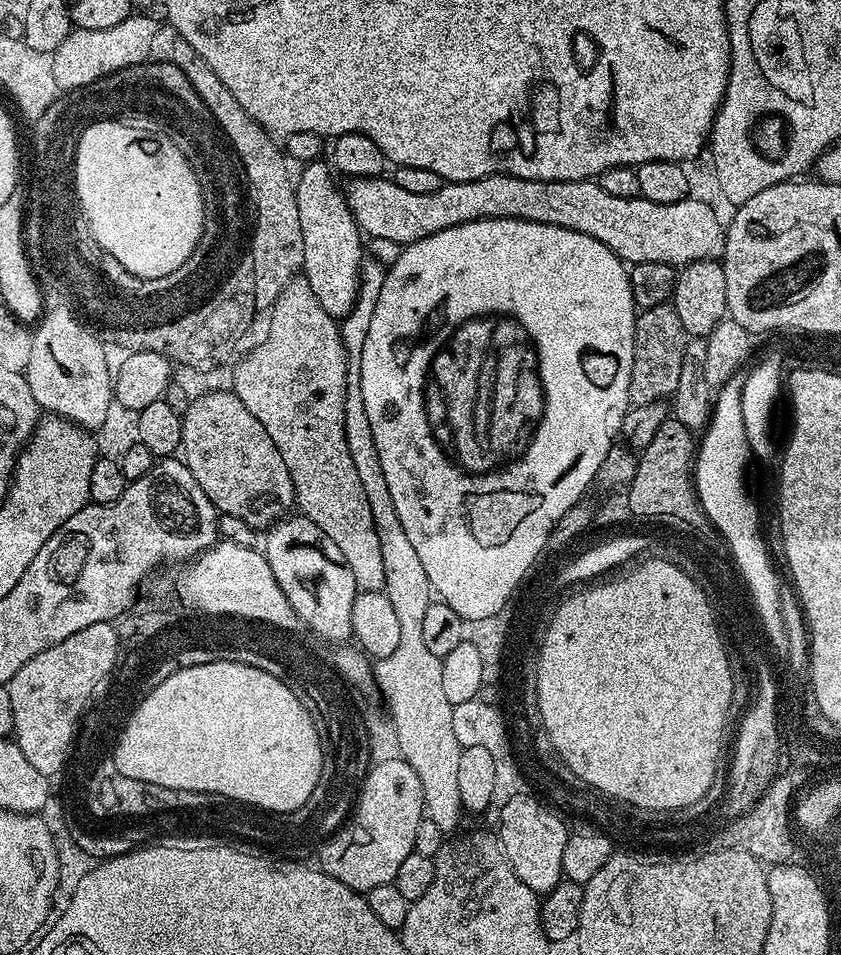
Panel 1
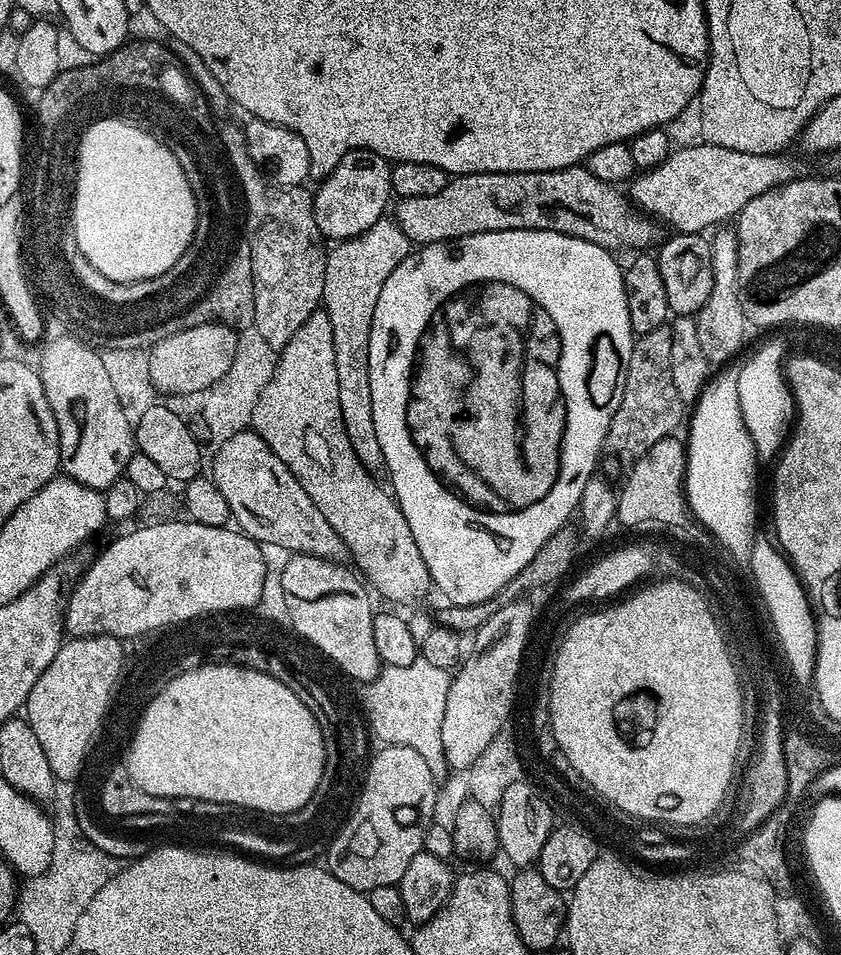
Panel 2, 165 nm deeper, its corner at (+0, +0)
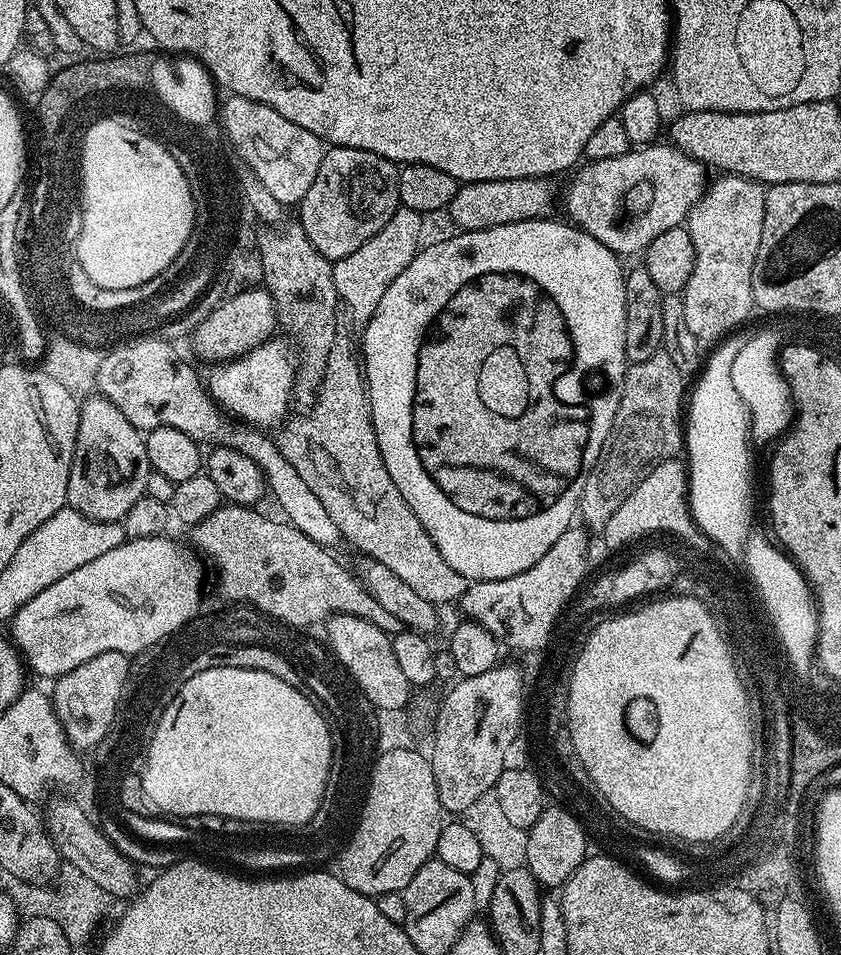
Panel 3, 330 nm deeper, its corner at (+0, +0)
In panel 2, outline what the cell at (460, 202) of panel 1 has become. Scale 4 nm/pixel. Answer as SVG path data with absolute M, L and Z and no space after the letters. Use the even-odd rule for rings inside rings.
M573 166L546 170L545 172L466 172L456 174L448 185L438 194L429 194L427 198L397 199L394 204L394 219L411 240L413 245L437 244L443 240L460 240L463 236L473 236L483 232L501 232L502 230L546 230L582 238L594 242L594 246L607 248L609 252L619 253L619 248L648 250L656 236L658 224L653 217L635 207L627 195L624 196L615 184L602 182L594 178L587 166Z

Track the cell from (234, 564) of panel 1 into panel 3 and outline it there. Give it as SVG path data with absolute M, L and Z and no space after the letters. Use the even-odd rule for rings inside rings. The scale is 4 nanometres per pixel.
M161 534L137 540L125 539L122 546L114 546L114 550L94 558L94 562L86 562L86 566L78 566L78 570L70 570L66 578L58 578L58 582L46 586L42 594L30 598L30 602L26 602L10 621L10 639L25 665L40 676L59 678L82 666L82 662L98 658L98 654L131 652L152 643L169 629L179 632L201 611L200 587L204 584L204 572L200 569L201 559L191 547L183 548L166 537Z

